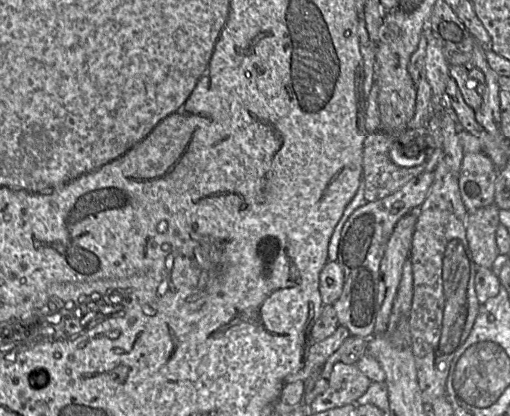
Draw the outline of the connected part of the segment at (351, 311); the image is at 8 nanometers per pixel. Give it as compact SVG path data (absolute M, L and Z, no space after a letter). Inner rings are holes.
M423 171L409 180L396 192L357 208L341 230L336 262L344 273L344 285L333 307L339 325L346 327L350 335L370 338L373 335L379 305L380 264L387 242L401 217L425 201L433 183L434 174Z

